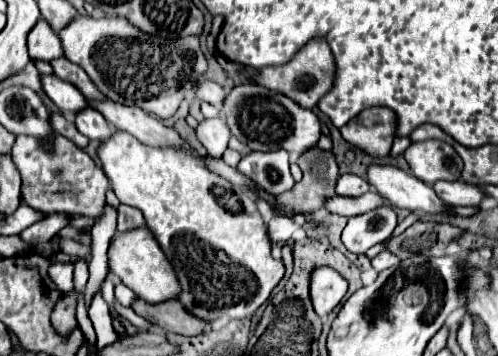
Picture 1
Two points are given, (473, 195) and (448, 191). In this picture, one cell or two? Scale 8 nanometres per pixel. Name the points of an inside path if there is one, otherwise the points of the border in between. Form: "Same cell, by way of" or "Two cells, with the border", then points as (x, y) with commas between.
Same cell, by way of (460, 194)

